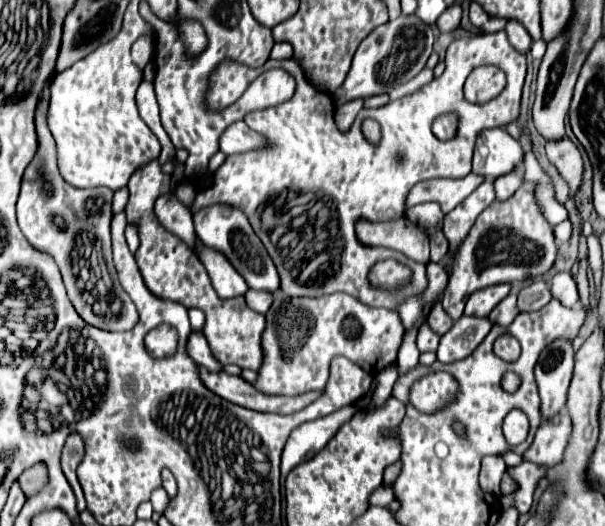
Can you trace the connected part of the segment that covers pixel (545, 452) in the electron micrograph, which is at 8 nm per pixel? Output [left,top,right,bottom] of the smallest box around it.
[525,411,571,467]

